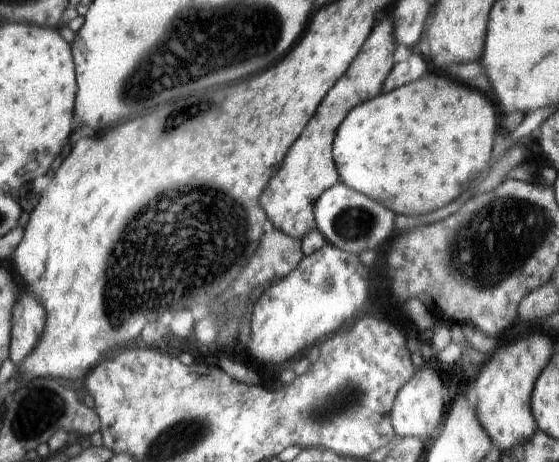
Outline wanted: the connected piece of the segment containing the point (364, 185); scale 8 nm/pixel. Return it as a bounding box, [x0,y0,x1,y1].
[333,74,498,215]

